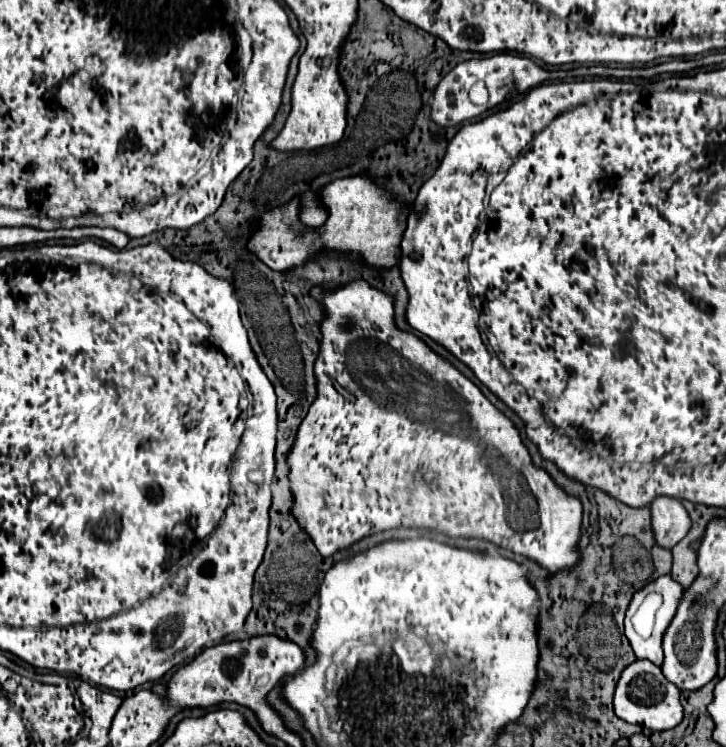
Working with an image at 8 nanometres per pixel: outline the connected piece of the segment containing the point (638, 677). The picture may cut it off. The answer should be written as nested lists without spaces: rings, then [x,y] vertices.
[[[637,659],[623,671],[617,683],[617,689],[615,689],[613,705],[615,705],[617,717],[627,723],[637,723],[651,731],[667,731],[667,729],[677,727],[683,719],[683,707],[679,703],[679,693],[681,691],[665,679],[665,675],[661,673],[657,665],[645,659]]]

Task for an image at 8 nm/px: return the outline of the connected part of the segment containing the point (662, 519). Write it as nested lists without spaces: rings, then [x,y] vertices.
[[[659,497],[651,503],[651,529],[663,549],[673,549],[689,531],[691,519],[685,507],[671,497]]]

